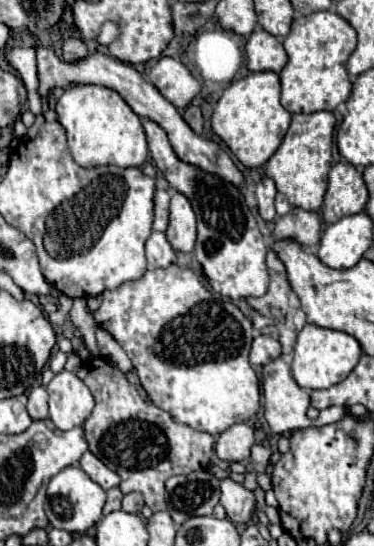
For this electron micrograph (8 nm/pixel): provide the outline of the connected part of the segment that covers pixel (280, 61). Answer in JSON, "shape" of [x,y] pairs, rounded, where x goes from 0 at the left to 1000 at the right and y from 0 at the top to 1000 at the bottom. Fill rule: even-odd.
{"shape":[[[682,53],[655,82],[666,130],[730,130],[746,134],[767,115],[767,97],[741,68],[703,53]]]}

